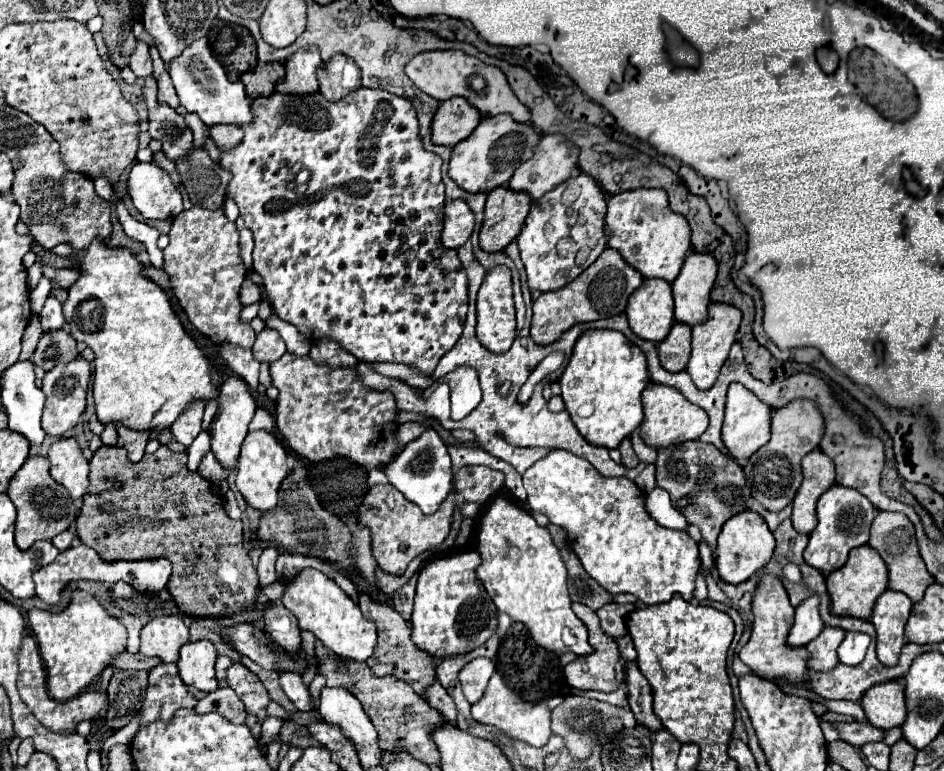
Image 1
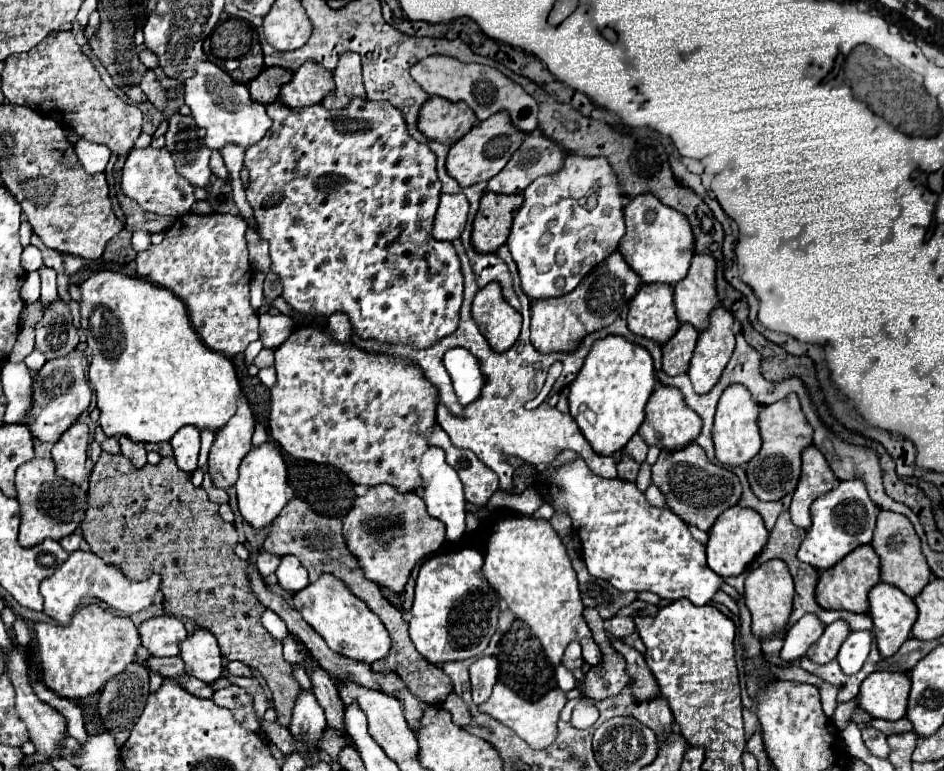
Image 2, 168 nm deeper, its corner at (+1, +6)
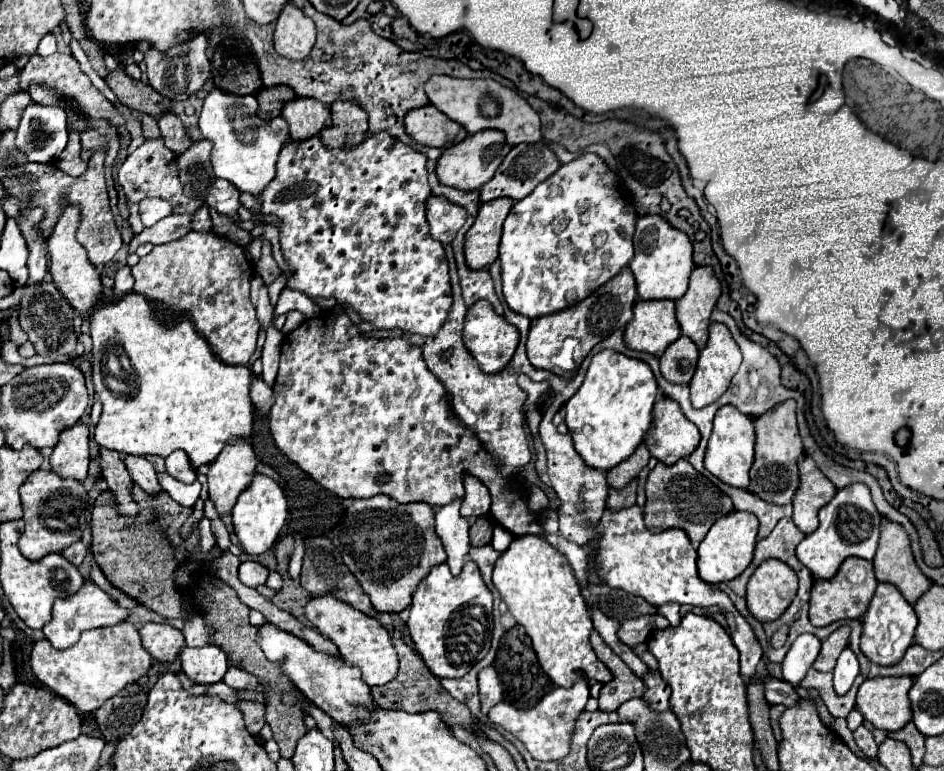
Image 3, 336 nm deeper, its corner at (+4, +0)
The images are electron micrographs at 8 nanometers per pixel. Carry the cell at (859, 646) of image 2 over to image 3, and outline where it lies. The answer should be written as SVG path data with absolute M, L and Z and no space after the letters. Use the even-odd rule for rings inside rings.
M845 648L837 660L837 666L833 670L833 688L839 696L843 696L845 692L849 692L853 680L859 674L859 662L857 656L853 654L851 648Z

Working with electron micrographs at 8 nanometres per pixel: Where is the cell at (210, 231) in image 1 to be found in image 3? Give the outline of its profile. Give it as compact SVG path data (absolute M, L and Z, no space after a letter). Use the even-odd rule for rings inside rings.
M189 232L187 236L175 242L155 246L147 256L139 260L137 266L133 266L133 278L135 278L133 290L137 294L143 294L151 302L157 302L159 310L163 310L165 314L171 312L171 316L187 316L223 362L247 364L257 348L257 332L259 332L255 306L251 304L249 298L251 276L253 276L253 264L245 258L245 252L239 244L221 238L213 232L209 234Z

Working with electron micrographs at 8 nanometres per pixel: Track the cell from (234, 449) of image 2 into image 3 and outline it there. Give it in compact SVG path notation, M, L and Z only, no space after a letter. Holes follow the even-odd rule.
M243 440L243 444L231 444L231 448L225 448L215 464L209 466L209 500L219 514L233 510L243 488L249 488L257 462L249 440Z

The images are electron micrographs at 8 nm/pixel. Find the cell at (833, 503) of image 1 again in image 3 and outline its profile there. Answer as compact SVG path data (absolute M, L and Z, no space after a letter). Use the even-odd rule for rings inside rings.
M851 484L847 488L841 488L833 496L833 500L819 510L819 528L799 542L797 558L811 570L813 576L819 578L833 578L843 560L849 556L873 560L881 518L883 516L877 512L871 500L871 492L865 484Z

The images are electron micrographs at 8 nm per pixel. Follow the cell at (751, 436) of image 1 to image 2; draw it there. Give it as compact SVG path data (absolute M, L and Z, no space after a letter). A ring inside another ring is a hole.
M730 384L722 392L720 402L718 402L718 410L716 410L714 428L712 428L716 458L722 464L740 466L758 454L758 450L762 446L760 428L758 428L758 412L760 412L760 404L754 402L750 392L742 384Z

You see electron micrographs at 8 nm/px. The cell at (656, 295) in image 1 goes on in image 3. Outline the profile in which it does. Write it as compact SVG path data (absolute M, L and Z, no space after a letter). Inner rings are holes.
M641 300L633 308L633 320L625 328L625 344L631 350L661 356L665 348L681 336L675 318L675 302Z

